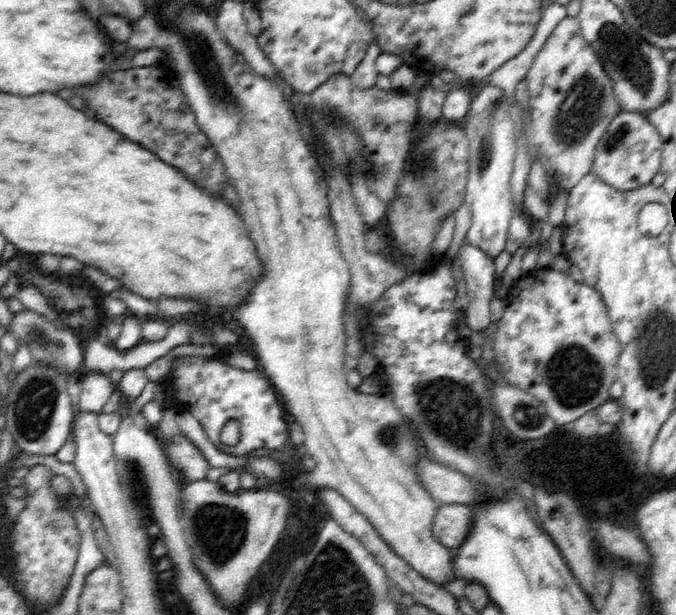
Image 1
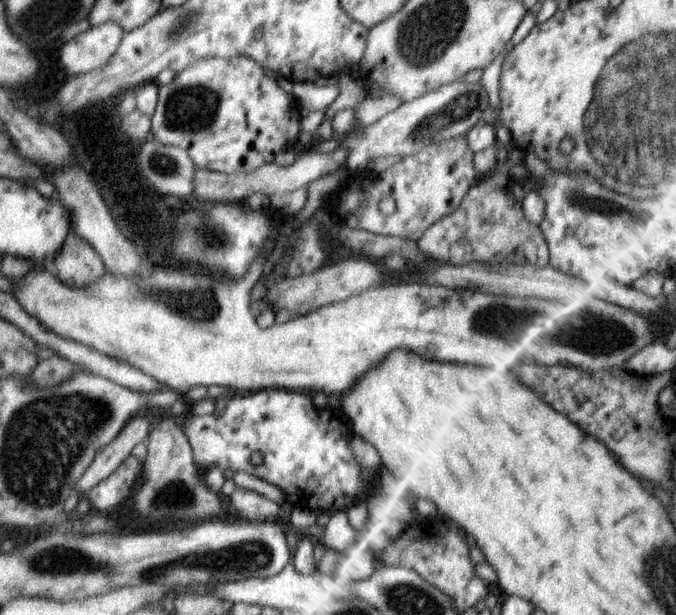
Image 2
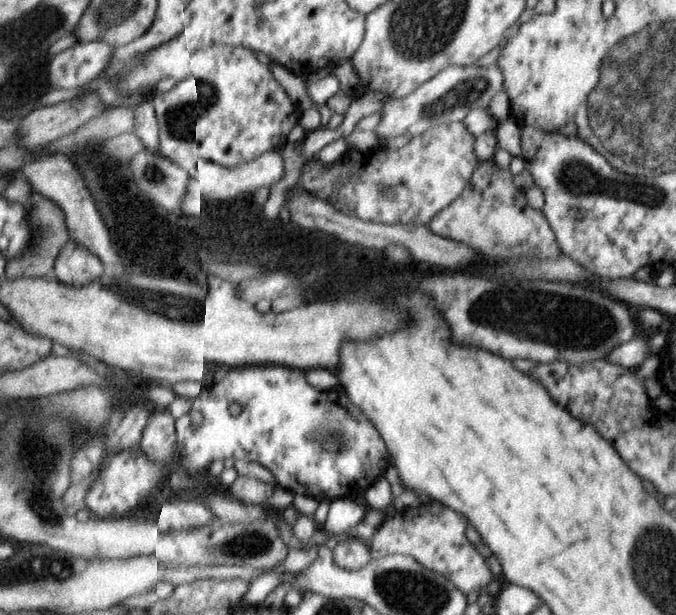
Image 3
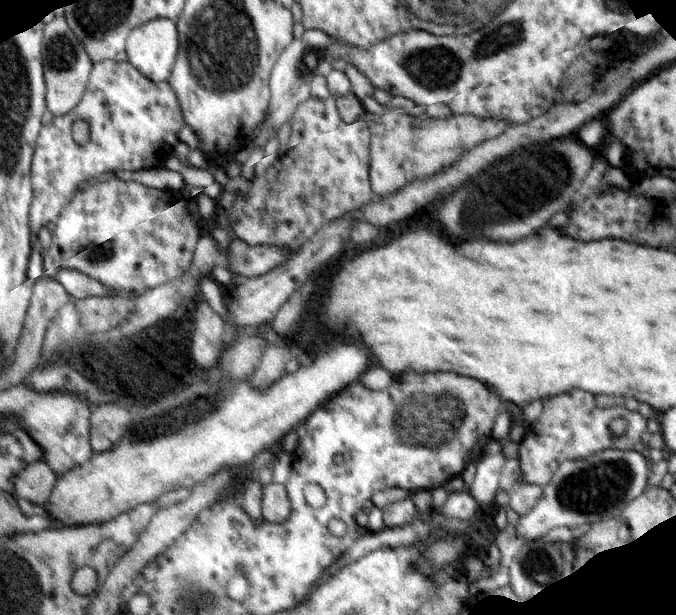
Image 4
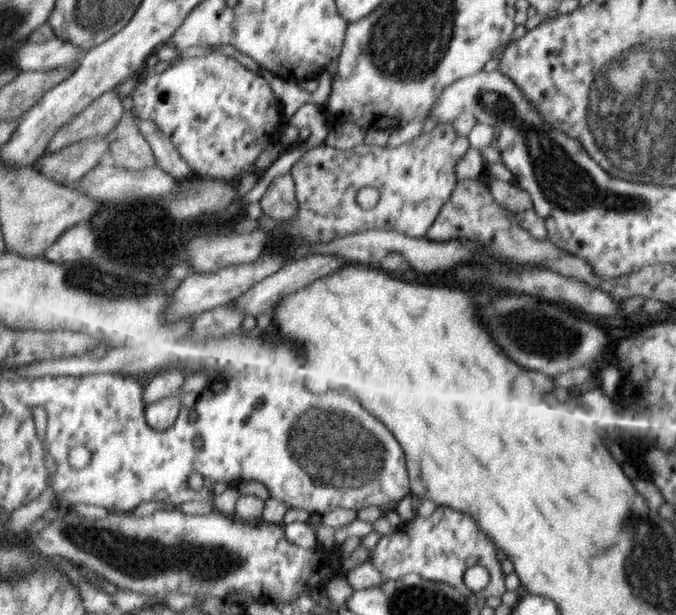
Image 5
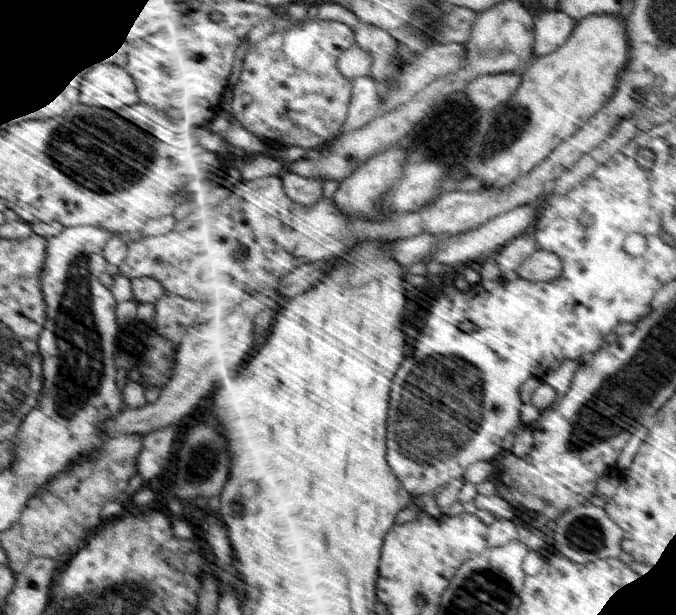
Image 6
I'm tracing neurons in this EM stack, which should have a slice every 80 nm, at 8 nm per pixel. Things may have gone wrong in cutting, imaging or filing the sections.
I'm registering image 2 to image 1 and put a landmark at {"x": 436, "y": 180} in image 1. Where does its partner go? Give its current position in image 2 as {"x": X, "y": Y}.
{"x": 423, "y": 180}

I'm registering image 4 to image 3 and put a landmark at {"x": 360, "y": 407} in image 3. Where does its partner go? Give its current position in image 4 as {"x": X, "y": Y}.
{"x": 432, "y": 376}

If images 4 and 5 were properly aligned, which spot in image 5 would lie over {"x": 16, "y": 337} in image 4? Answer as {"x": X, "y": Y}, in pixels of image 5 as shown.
{"x": 58, "y": 123}

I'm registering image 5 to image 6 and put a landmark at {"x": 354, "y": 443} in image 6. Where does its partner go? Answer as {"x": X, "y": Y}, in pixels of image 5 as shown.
{"x": 420, "y": 415}

